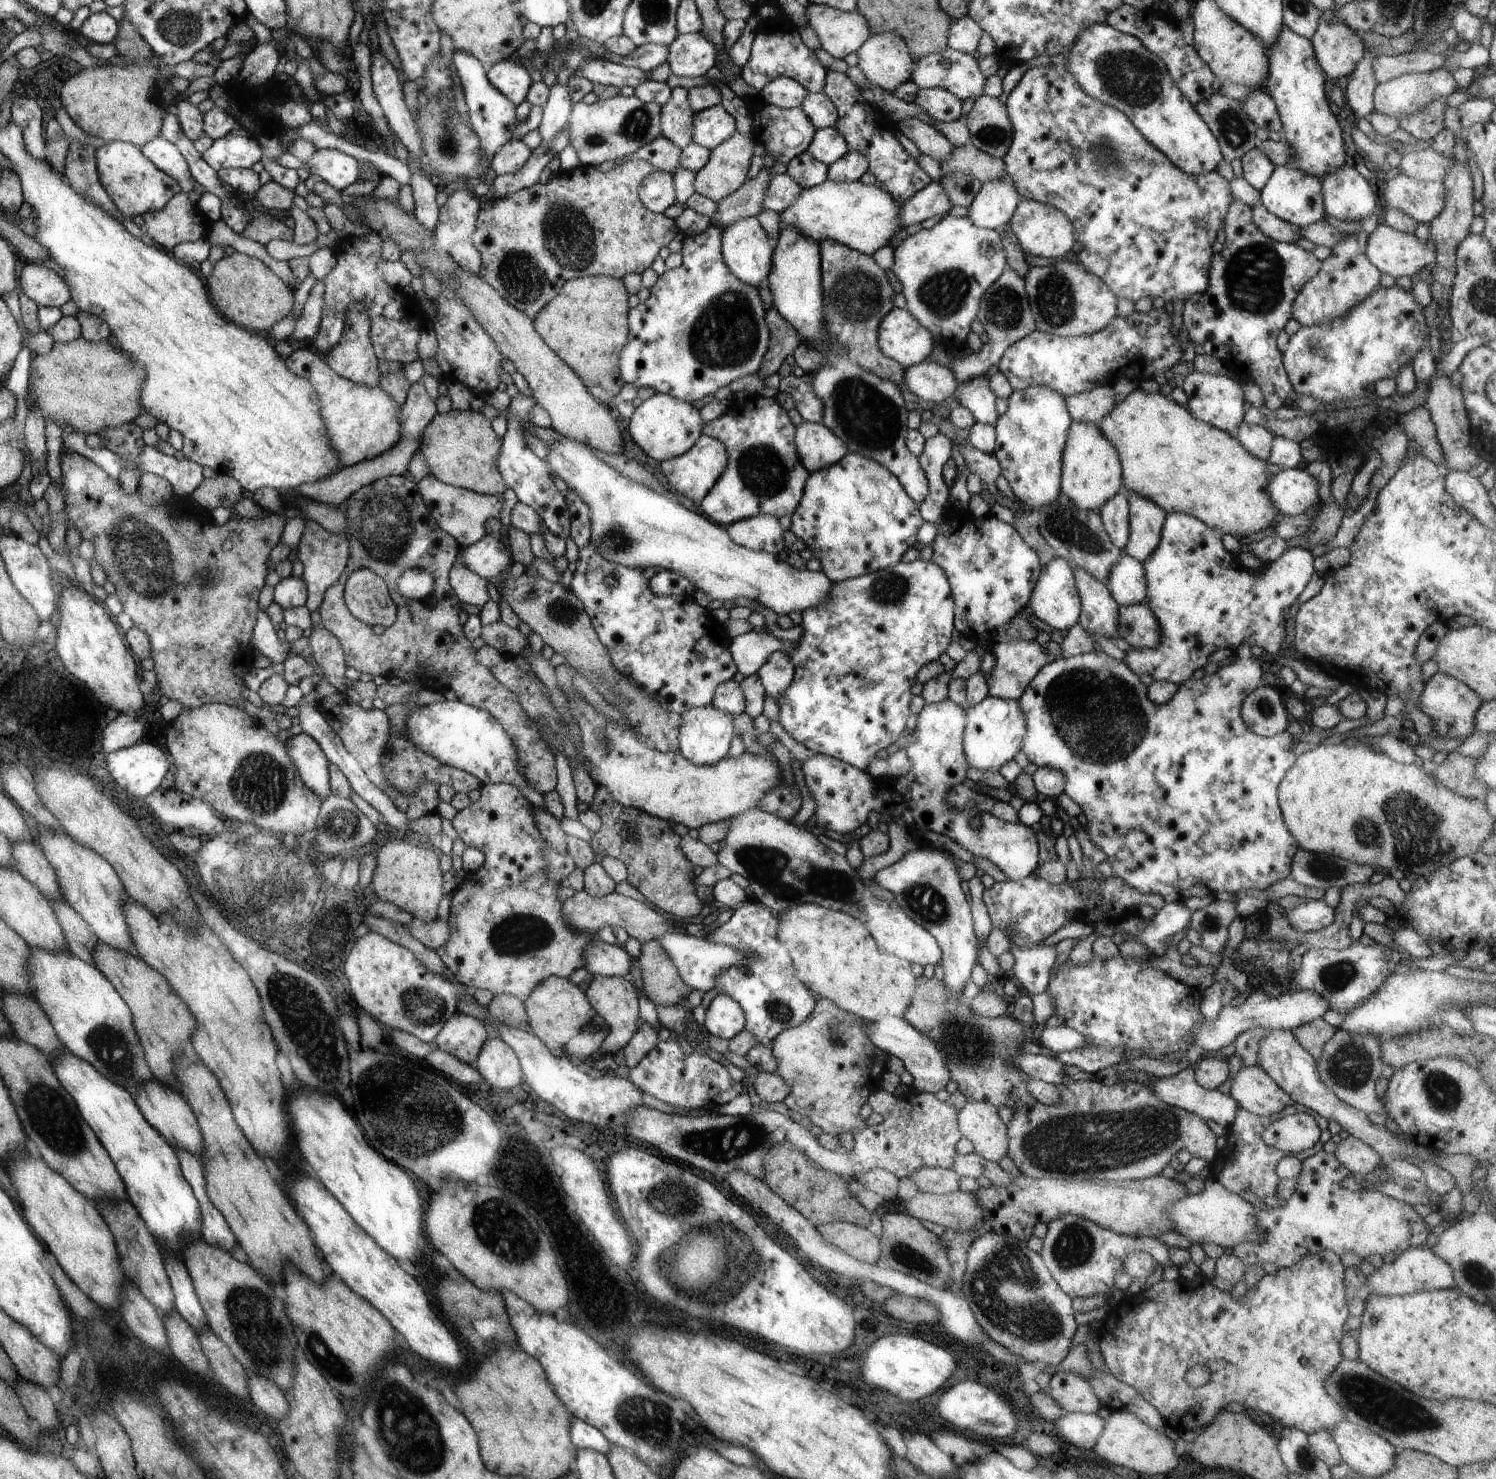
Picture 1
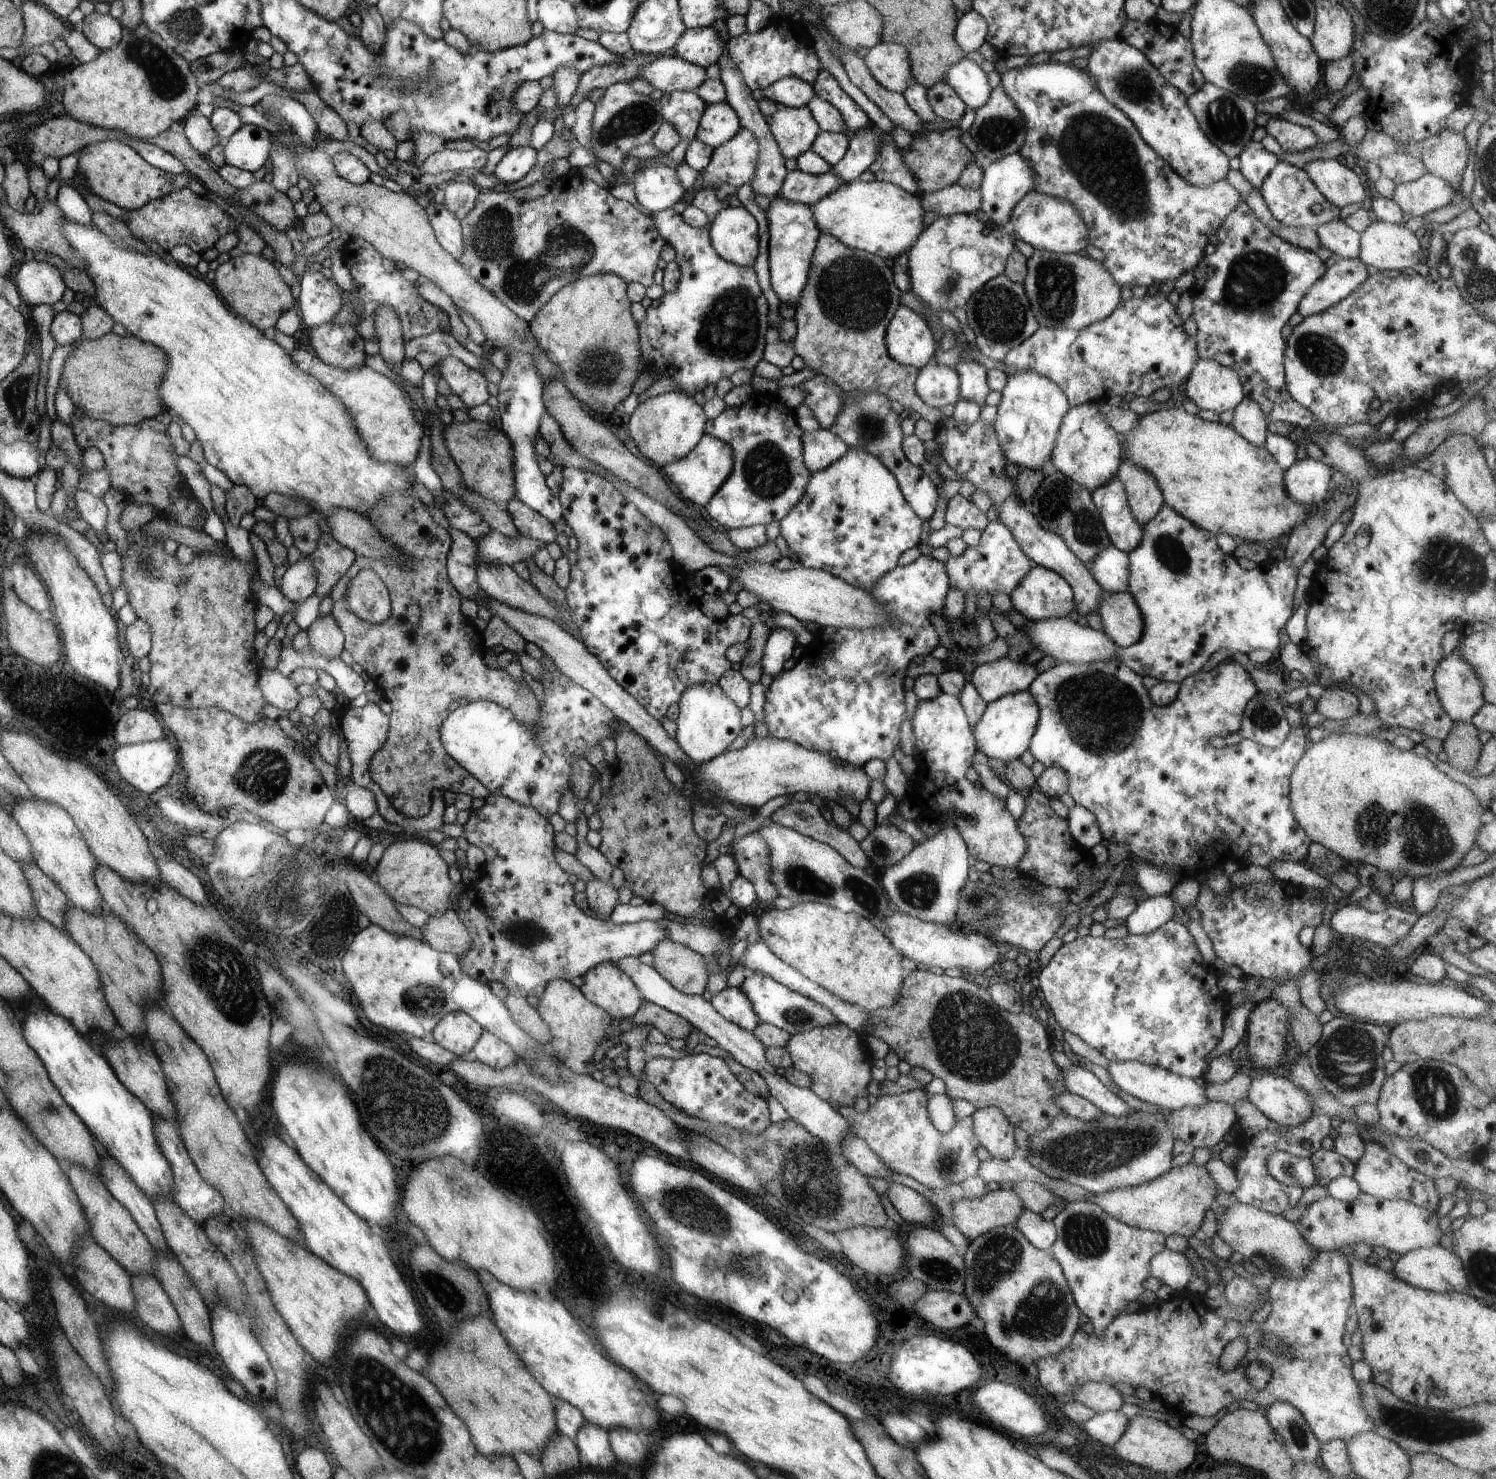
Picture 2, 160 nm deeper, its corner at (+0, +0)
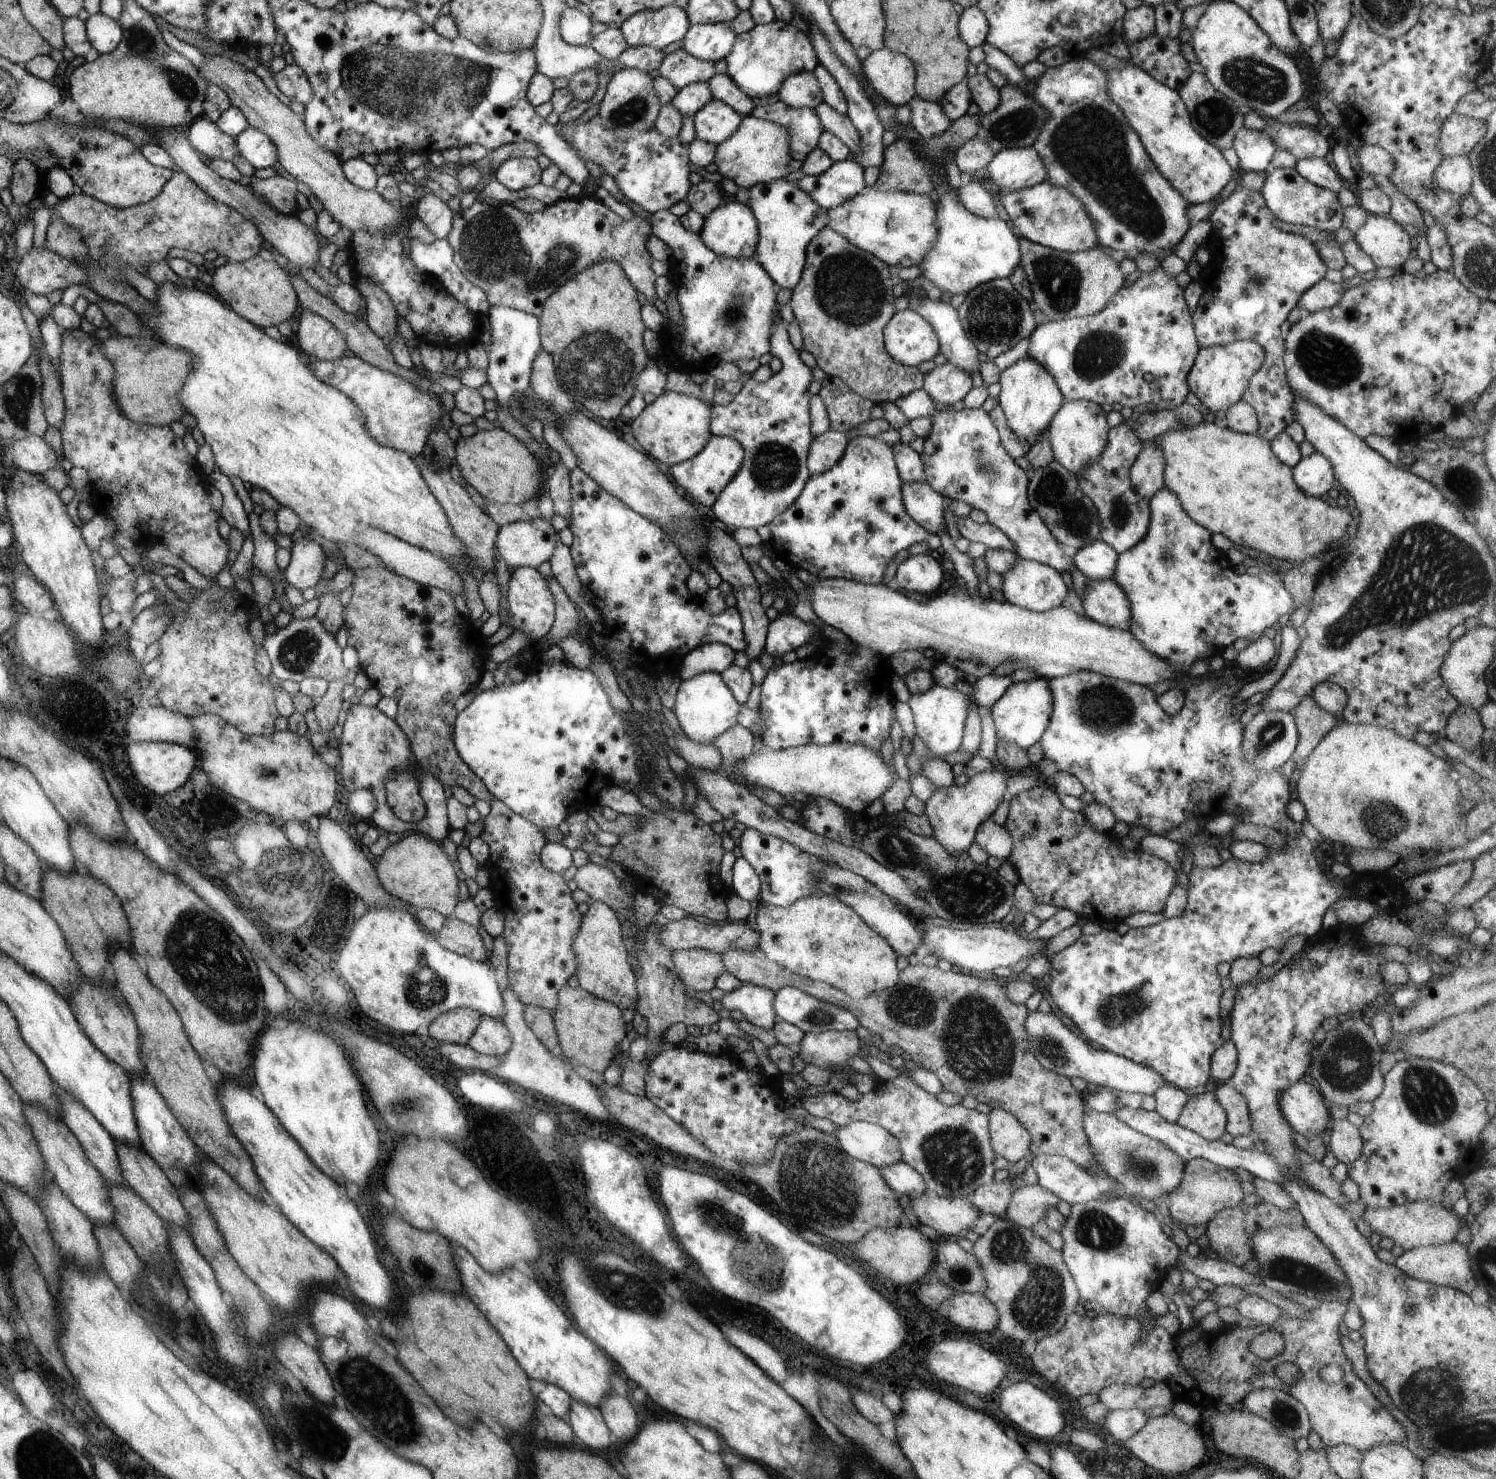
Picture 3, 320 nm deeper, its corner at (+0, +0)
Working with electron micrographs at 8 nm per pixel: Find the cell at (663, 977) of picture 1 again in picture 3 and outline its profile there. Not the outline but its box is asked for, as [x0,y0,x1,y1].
[673,949,727,993]

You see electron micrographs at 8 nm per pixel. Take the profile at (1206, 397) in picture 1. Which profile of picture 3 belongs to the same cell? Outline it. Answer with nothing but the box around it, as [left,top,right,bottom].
[1187,341,1265,412]

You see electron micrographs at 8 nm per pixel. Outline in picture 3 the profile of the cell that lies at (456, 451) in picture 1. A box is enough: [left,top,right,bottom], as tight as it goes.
[455,428,540,505]

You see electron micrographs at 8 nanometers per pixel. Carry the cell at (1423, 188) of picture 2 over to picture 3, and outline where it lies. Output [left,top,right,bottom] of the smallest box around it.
[1432,155,1473,197]

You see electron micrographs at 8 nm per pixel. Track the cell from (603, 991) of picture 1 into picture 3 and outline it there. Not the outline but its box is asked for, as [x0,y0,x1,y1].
[573,901,638,1010]

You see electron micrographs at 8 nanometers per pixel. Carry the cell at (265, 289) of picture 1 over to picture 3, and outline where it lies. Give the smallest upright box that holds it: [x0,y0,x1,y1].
[212,256,299,329]

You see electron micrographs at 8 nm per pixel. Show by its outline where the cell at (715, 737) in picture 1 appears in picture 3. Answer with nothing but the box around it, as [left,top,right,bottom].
[670,672,739,745]

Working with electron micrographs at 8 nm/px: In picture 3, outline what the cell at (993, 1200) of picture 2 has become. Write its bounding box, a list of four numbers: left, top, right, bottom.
[1004,1183,1060,1228]

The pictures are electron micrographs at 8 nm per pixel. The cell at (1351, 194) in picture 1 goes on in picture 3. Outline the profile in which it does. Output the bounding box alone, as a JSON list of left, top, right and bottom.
[1293,157,1346,194]

